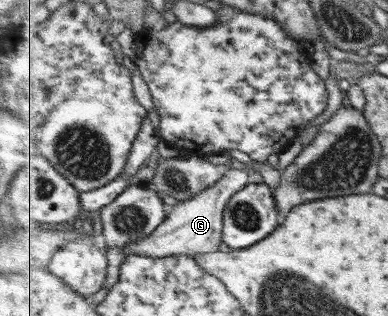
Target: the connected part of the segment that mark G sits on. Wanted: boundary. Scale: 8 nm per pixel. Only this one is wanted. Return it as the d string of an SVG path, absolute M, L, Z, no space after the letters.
M229 169L223 178L207 187L202 193L180 203L171 209L163 225L155 233L141 240L129 243L124 252L129 255L143 254L153 257L167 257L180 254L196 255L219 251L219 244L224 242L224 214L229 201L249 184L247 171Z

